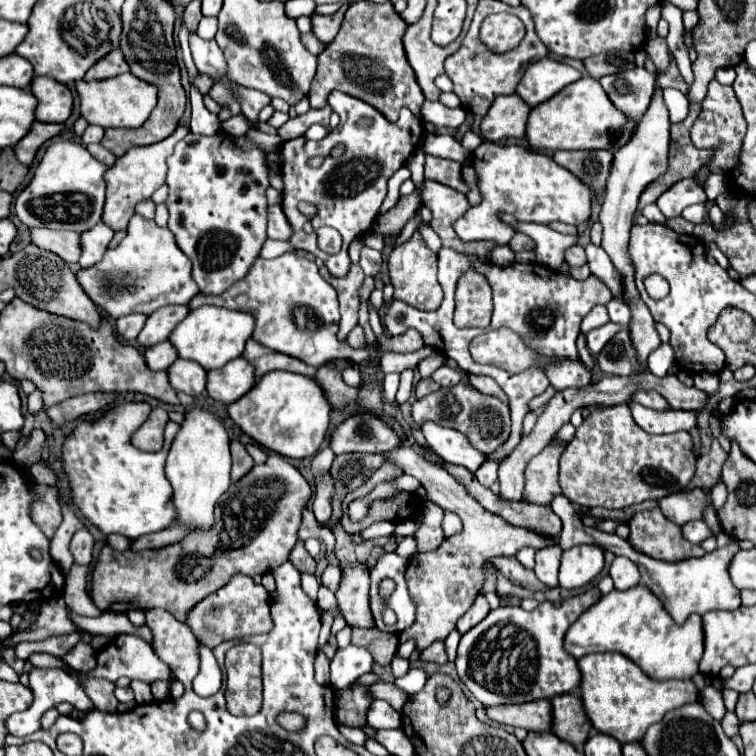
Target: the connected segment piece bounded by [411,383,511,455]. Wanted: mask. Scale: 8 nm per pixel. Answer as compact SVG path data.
M459 383L455 387L447 387L447 389L439 389L423 399L417 399L413 403L411 409L411 417L413 423L417 427L421 427L425 421L435 421L441 427L449 427L455 429L459 433L463 433L469 443L481 451L483 455L491 455L501 443L507 441L509 433L511 433L511 419L509 419L509 407L491 395L483 395L479 393L473 385L469 383Z

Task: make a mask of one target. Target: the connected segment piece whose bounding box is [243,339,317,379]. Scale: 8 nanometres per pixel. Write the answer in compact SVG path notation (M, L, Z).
M249 339L243 357L249 359L249 363L253 363L257 367L257 379L275 369L285 369L285 371L293 371L293 373L301 373L301 375L311 375L311 377L317 373L317 367L301 363L299 359L289 357L285 353L277 353L267 347L261 347L261 343L257 343L253 339Z

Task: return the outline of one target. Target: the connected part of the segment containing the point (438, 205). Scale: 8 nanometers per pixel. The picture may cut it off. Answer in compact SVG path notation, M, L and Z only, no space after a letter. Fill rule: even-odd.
M427 179L423 191L423 205L431 209L433 213L431 227L441 237L445 247L477 255L481 261L489 259L489 251L491 247L495 247L495 243L463 243L461 239L457 239L457 233L453 231L453 219L459 219L471 207L463 193Z

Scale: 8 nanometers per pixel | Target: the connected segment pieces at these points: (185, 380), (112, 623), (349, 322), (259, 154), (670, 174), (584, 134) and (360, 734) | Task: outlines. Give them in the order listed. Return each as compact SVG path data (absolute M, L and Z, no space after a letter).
M177 359L171 367L169 367L169 381L171 387L175 391L183 391L187 395L201 395L205 391L205 383L207 383L207 371L189 359Z
M69 609L69 619L73 621L73 625L83 627L85 631L89 631L91 635L121 635L121 633L139 633L139 636L148 643L152 643L153 636L151 630L147 626L133 627L131 621L127 619L127 615L123 613L103 613L97 619L91 617L83 617L77 615L75 611Z
M351 265L349 273L345 277L335 277L327 271L327 267L321 267L321 275L327 283L331 283L339 295L341 303L341 323L339 323L339 339L347 339L347 333L357 325L357 311L361 303L359 287L365 279L359 265Z
M217 131L207 137L189 133L175 145L167 165L167 229L193 261L193 279L201 293L219 295L249 273L267 239L267 155L249 135L231 137Z
M689 103L689 115L685 117L685 121L671 125L669 171L667 171L667 175L663 175L661 179L657 179L655 183L646 187L639 198L637 211L655 203L665 192L665 189L669 189L677 181L681 181L685 177L695 177L695 173L711 161L713 151L711 149L697 149L697 147L693 147L693 143L689 139L689 129L691 129L693 121L697 119L699 111L701 111L699 103Z
M581 77L571 83L545 103L539 103L529 113L527 141L537 151L557 151L557 149L607 149L617 151L635 133L637 121L623 115L607 97L601 83L591 77Z
M339 727L339 729L345 735L345 739L355 743L355 745L363 745L367 741L367 735L363 729L353 729L353 727Z

